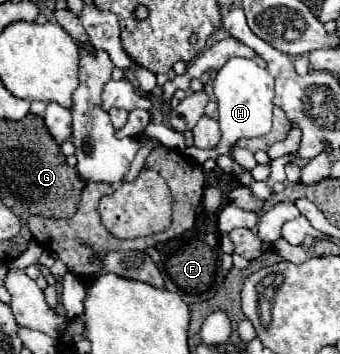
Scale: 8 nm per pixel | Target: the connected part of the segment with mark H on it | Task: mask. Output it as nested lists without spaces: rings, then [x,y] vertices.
[[[229,58],[229,62],[215,74],[213,88],[219,104],[219,124],[221,124],[221,140],[217,146],[207,150],[187,148],[185,156],[193,158],[197,164],[203,164],[207,158],[217,160],[221,154],[229,154],[231,146],[239,138],[265,136],[271,130],[271,114],[273,114],[273,97],[275,82],[273,76],[261,68],[255,60],[249,58]]]

